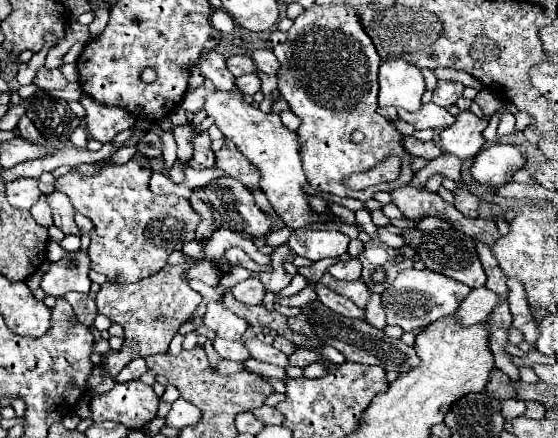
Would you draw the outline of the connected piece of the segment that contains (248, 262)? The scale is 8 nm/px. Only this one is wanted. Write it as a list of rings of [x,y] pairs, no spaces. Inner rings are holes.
[[[229,248],[225,252],[225,258],[231,262],[231,266],[243,266],[243,268],[255,270],[255,272],[261,272],[261,270],[267,272],[267,270],[271,270],[271,266],[259,266],[259,264],[255,264],[247,254],[243,254],[241,248]]]

